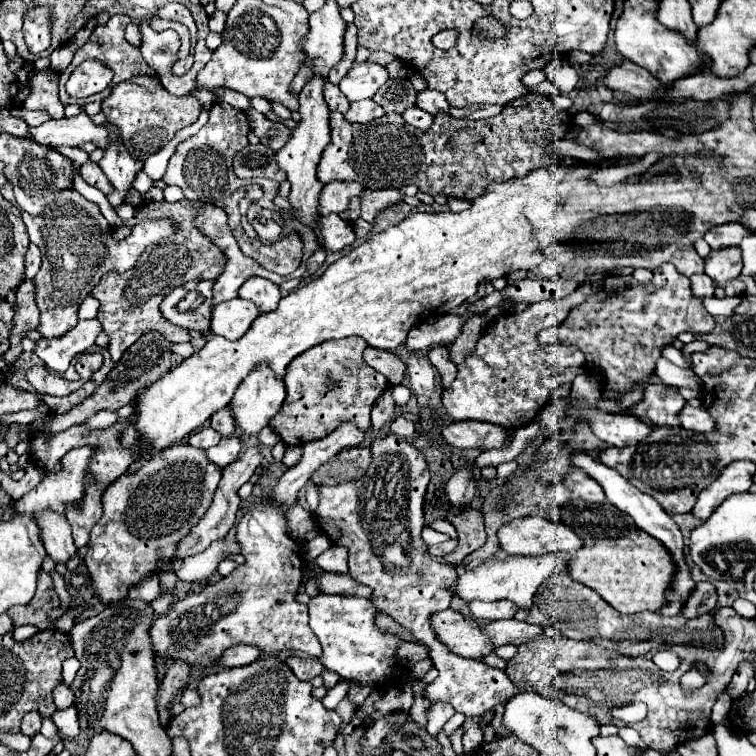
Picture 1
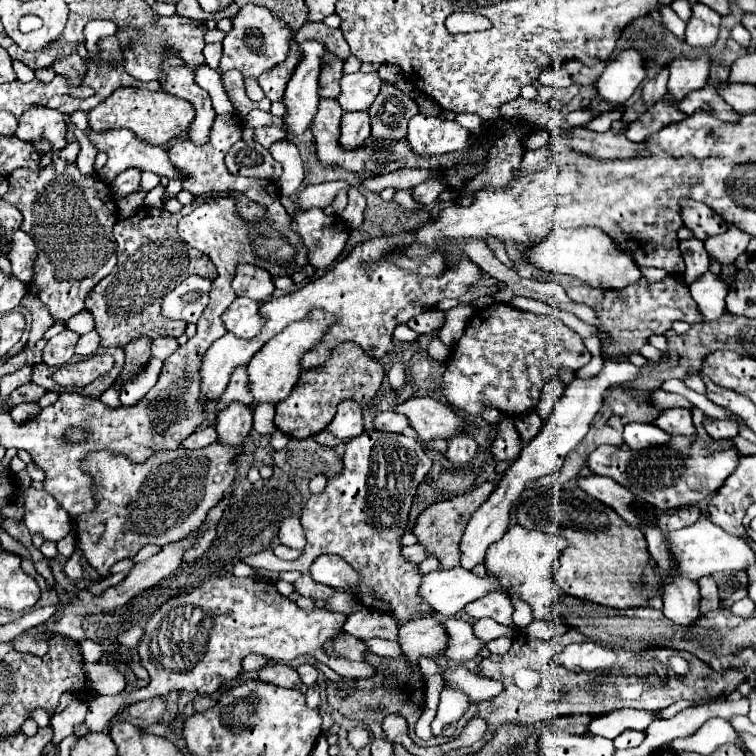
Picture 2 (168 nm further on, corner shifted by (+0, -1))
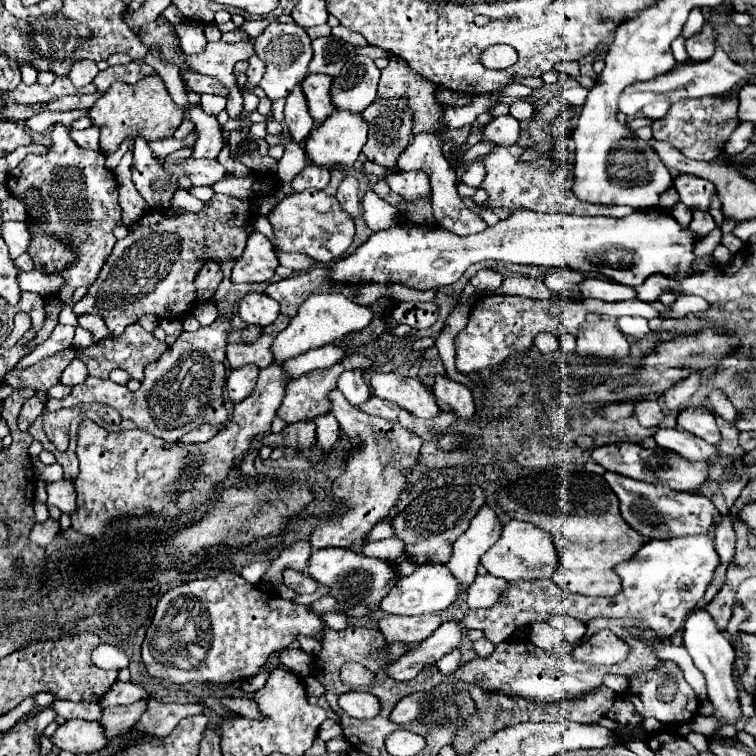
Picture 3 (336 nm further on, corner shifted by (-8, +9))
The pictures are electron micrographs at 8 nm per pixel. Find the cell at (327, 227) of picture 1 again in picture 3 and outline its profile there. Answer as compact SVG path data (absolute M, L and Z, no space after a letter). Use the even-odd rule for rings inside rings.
M308 188L302 194L290 194L268 214L274 226L276 246L284 252L304 252L316 262L332 262L340 258L354 240L354 220L348 216L334 196Z

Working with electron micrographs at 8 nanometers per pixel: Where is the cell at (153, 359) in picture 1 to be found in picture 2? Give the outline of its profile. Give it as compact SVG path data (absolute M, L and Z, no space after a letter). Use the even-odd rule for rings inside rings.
M134 338L132 342L128 342L128 346L124 348L126 350L126 366L124 366L124 370L120 372L120 376L116 380L120 386L124 382L136 378L138 372L146 366L146 362L152 356L150 354L150 344L152 344L150 338Z

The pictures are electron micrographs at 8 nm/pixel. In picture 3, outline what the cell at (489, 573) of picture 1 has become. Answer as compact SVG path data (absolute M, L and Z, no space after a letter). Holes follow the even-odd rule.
M424 564L412 576L400 578L396 586L388 592L388 596L380 602L380 608L388 614L402 614L402 616L442 612L456 602L460 592L462 592L462 584L452 576L446 564Z

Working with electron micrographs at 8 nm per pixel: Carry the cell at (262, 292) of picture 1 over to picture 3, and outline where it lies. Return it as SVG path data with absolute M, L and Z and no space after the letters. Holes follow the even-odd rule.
M252 232L242 256L234 262L232 282L266 282L274 276L278 258L272 242L260 234Z

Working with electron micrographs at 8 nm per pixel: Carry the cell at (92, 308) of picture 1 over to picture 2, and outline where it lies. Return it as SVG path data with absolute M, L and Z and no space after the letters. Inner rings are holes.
M82 310L82 312L74 314L72 318L68 318L66 328L68 328L68 330L74 330L76 334L86 334L86 332L94 330L94 318L92 318L90 312Z

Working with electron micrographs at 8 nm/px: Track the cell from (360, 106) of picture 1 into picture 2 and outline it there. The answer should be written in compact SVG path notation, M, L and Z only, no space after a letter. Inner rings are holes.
M346 112L340 122L340 146L356 150L370 136L370 118L366 112Z

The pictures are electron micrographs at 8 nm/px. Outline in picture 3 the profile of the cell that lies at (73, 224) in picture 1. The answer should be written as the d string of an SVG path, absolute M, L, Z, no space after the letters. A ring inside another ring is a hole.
M54 124L50 152L46 156L28 156L28 166L22 166L20 162L8 174L6 186L10 194L18 196L20 200L32 188L40 192L40 208L26 206L28 218L38 230L46 234L50 232L58 240L64 240L64 244L76 254L76 260L56 274L64 278L64 286L90 288L116 244L112 228L122 222L122 208L118 204L118 184L114 174L104 164L104 154L82 150L70 138L70 130L72 128L64 124Z

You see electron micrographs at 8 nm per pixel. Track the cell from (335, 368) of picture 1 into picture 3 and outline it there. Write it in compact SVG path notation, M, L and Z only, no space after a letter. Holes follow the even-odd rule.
M348 354L342 362L330 366L330 368L324 368L324 370L312 370L296 380L292 380L290 384L286 384L286 396L278 408L278 418L286 420L286 422L300 422L300 420L314 420L316 416L322 416L322 414L328 414L330 412L330 392L336 390L336 382L340 378L342 372L346 370L370 370L374 364L372 358L364 356L364 354Z

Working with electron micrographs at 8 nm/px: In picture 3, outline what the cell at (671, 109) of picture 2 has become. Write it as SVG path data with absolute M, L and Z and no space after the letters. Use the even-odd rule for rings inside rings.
M684 98L670 106L664 118L652 120L652 132L656 140L672 142L684 156L704 162L714 162L724 152L730 134L738 128L740 120L736 114L736 100L716 100L716 98Z

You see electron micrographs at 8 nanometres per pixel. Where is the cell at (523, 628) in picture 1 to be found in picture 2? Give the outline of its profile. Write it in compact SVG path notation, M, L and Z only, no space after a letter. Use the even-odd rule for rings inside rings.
M448 618L444 622L444 628L448 634L448 646L444 648L444 656L458 664L472 660L478 654L478 650L484 646L484 642L474 636L472 626L466 620Z

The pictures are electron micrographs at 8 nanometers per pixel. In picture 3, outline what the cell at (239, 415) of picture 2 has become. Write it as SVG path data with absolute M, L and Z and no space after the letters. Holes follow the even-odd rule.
M244 366L240 370L230 370L226 390L228 390L228 396L232 398L232 402L242 402L244 398L248 398L254 392L256 378L258 378L256 366Z

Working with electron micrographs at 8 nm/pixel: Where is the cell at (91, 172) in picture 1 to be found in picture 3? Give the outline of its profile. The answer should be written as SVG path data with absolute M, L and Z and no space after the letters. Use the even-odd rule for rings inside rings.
M90 126L86 130L72 130L72 140L76 140L80 148L88 148L88 150L100 150L98 136L100 136L98 126Z

